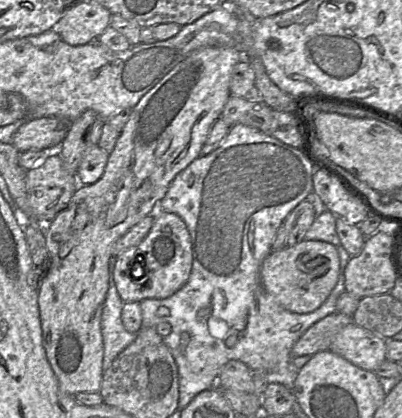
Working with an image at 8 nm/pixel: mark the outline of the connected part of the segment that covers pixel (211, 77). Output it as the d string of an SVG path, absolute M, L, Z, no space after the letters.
M201 47L190 52L185 59L175 65L154 87L152 87L132 108L130 116L120 132L114 149L109 153L104 172L100 179L90 185L79 185L68 205L62 209L44 229L46 246L50 254L50 266L41 279L38 288L38 307L41 321L43 345L47 360L57 378L60 390L68 395L79 392L99 392L102 382L103 369L103 338L101 333L101 314L103 304L109 288L109 260L113 243L130 228L147 215L153 215L159 201L166 194L174 177L184 170L191 162L200 156L200 151L208 137L214 122L220 118L223 108L230 98L231 74L237 63L241 62L240 51L235 47Z

